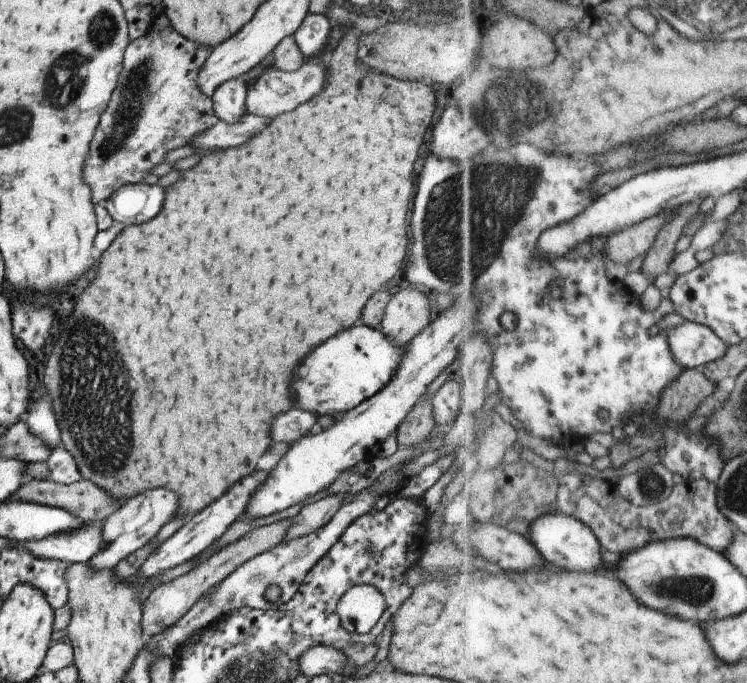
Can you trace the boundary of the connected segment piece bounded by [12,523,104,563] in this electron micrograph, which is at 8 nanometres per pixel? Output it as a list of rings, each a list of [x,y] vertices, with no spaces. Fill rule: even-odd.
[[[84,523],[69,533],[58,533],[25,543],[12,542],[22,551],[41,559],[54,559],[67,563],[88,562],[103,546],[103,526]]]

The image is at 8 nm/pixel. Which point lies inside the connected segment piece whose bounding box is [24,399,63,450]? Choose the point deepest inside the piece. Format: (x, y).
(41, 420)

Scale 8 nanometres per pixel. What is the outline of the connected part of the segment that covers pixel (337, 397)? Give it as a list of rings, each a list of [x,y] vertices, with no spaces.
[[[356,324],[338,332],[338,336],[326,340],[326,344],[318,346],[298,364],[298,368],[294,368],[292,392],[298,408],[310,410],[316,416],[347,413],[393,379],[404,352],[404,347],[394,345],[378,328]]]

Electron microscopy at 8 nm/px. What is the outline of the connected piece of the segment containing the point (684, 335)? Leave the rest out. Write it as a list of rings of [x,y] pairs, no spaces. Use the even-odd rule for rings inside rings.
[[[685,320],[683,324],[671,328],[669,341],[674,356],[684,369],[706,368],[715,360],[724,358],[730,347],[713,328],[691,320]]]

